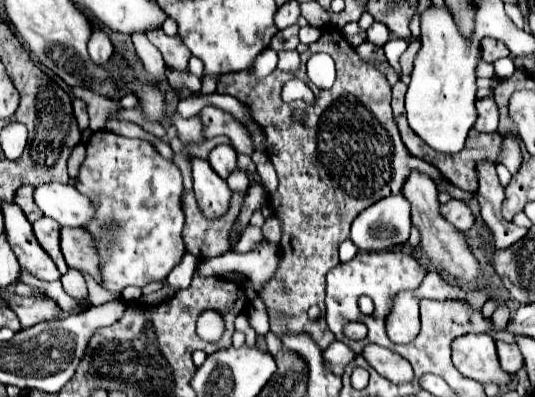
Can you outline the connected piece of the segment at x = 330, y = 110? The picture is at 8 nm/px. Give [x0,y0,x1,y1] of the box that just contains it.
[217,26,475,350]

